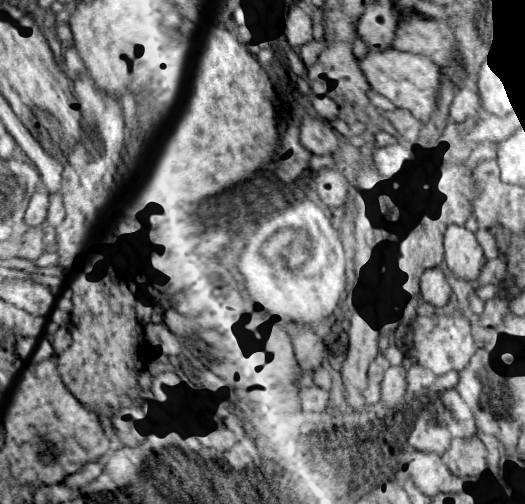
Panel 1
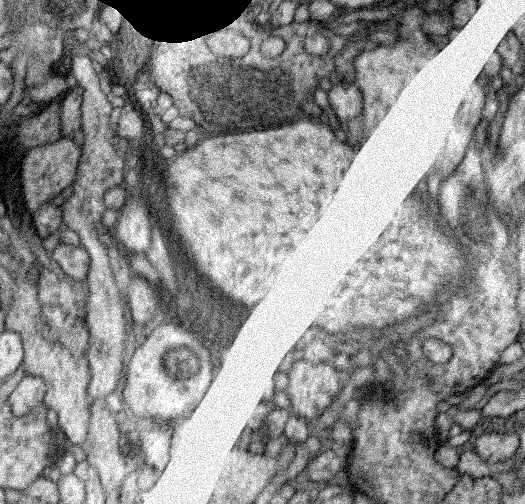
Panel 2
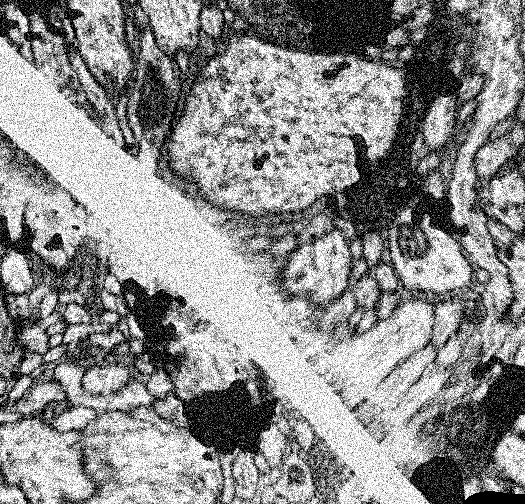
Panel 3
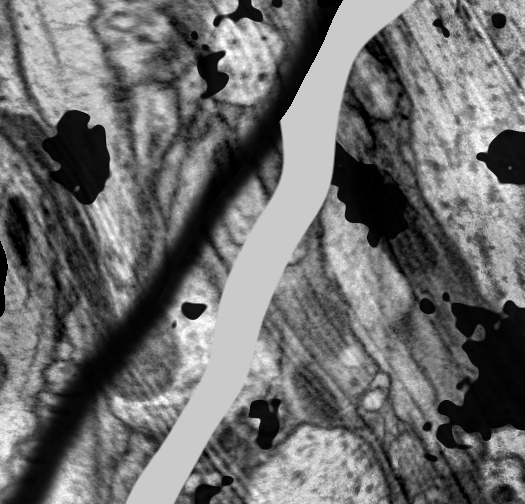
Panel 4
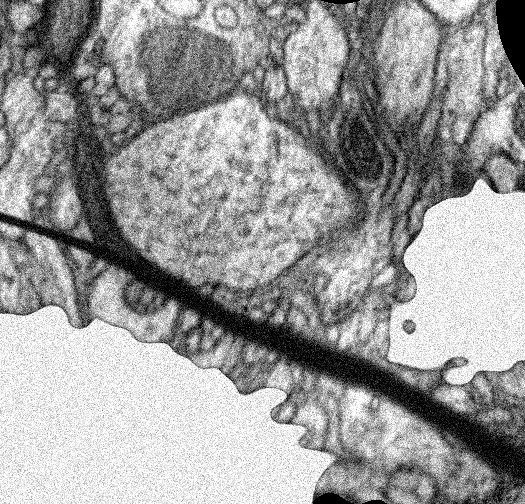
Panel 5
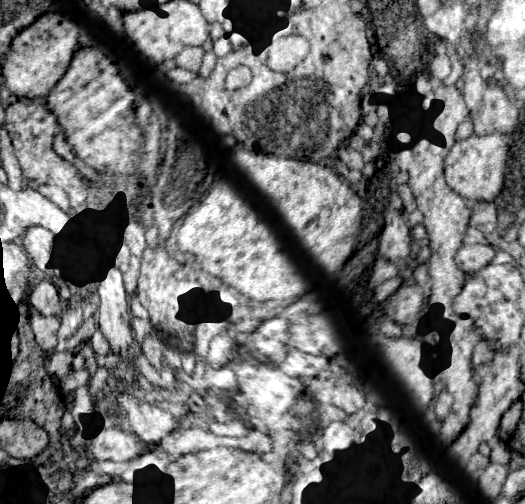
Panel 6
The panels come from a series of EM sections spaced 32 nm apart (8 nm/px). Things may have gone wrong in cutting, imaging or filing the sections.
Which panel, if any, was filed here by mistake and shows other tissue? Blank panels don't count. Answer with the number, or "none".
4

